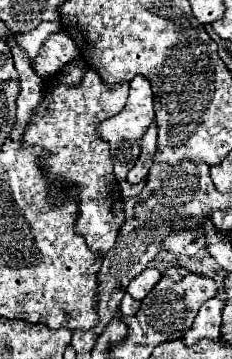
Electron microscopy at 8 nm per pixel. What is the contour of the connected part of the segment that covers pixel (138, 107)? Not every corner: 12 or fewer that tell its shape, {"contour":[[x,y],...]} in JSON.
{"contour":[[130,81],[126,107],[100,125],[114,177],[126,179],[154,121],[150,81]]}

